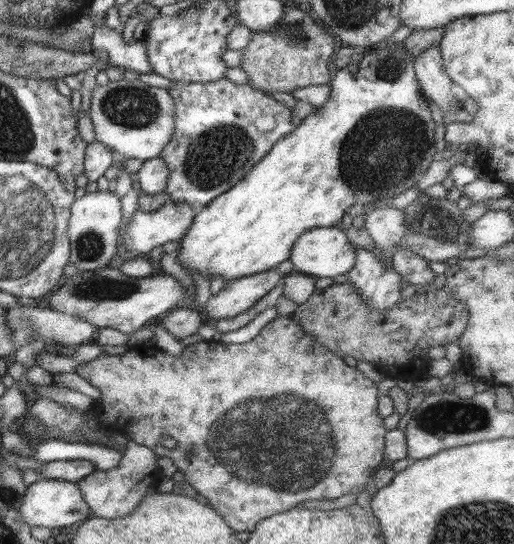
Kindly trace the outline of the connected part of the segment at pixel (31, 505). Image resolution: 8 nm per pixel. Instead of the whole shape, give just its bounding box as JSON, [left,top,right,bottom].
[17,478,90,528]

